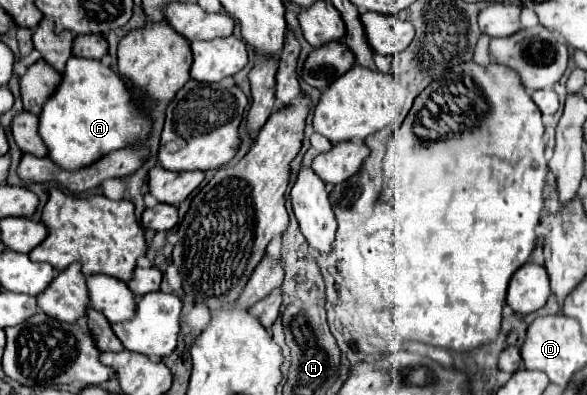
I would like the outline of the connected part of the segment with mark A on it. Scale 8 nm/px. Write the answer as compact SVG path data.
M70 57L58 89L40 113L38 133L48 147L48 157L62 169L80 169L110 151L146 137L150 121L130 101L132 97L124 81L110 67L94 59Z

